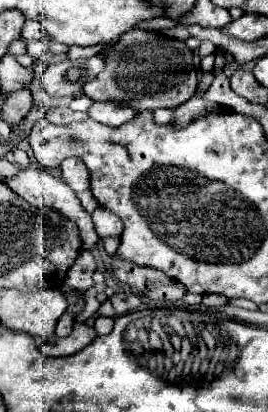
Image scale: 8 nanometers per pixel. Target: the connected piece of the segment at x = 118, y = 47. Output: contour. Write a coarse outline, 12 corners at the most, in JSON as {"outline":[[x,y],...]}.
{"outline":[[129,30],[83,86],[95,102],[143,112],[197,92],[193,52]]}

